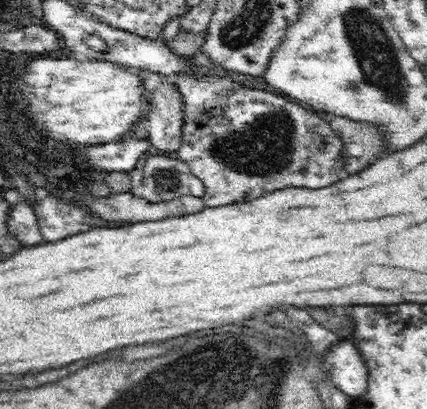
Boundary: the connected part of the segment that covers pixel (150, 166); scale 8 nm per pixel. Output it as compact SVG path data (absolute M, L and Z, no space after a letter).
M150 156L143 167L143 181L140 196L150 202L162 202L177 199L182 195L201 197L205 194L206 187L197 176L192 174L191 168L181 159L174 156Z

